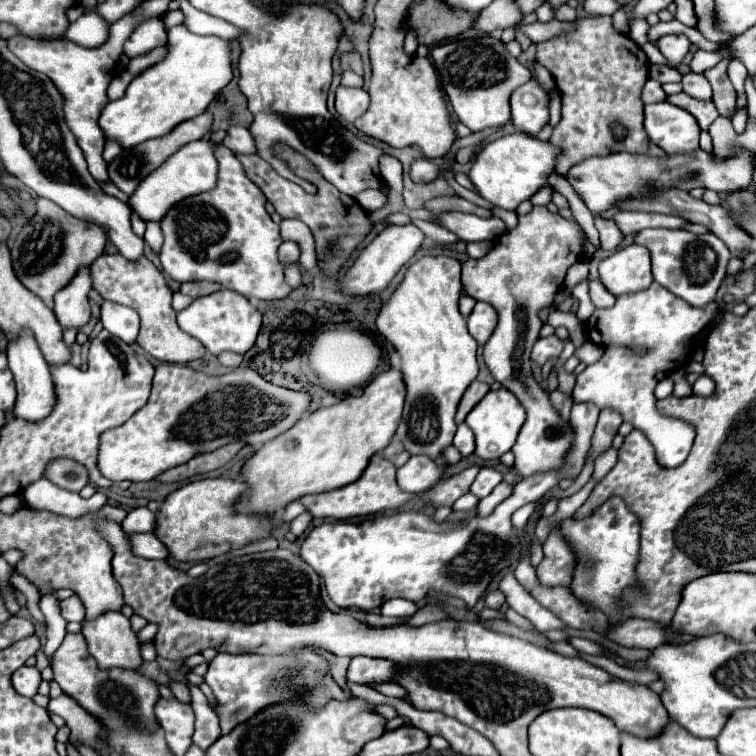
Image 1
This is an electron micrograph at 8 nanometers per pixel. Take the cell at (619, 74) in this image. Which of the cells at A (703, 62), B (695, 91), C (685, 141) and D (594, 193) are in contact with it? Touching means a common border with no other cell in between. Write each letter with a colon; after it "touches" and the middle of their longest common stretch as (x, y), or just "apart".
A: apart
B: apart
C: touches (648, 135)
D: touches (611, 154)

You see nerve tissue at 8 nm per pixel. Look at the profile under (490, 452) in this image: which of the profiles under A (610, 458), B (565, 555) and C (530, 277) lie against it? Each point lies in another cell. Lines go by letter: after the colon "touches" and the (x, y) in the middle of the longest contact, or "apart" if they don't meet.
A: apart
B: apart
C: touches (524, 410)

